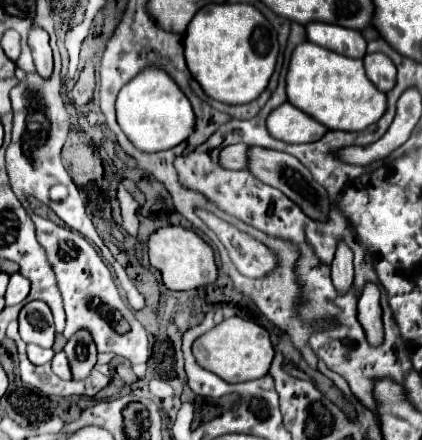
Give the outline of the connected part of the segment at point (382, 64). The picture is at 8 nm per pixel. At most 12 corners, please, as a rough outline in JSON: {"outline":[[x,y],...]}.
{"outline":[[382,52],[366,54],[368,78],[382,92],[396,84],[396,66]]}

